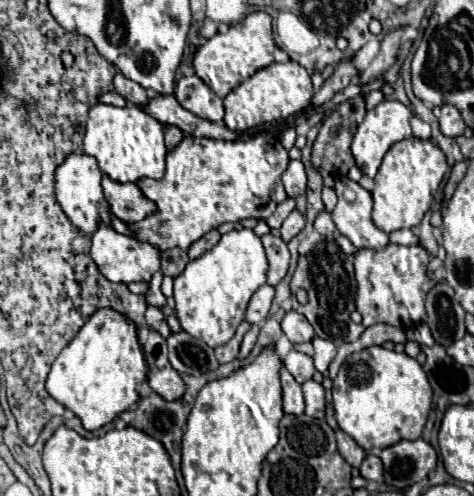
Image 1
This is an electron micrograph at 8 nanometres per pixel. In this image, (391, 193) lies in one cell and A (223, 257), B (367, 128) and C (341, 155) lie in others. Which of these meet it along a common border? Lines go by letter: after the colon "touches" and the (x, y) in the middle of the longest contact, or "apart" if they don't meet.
A: apart
B: touches (387, 151)
C: apart

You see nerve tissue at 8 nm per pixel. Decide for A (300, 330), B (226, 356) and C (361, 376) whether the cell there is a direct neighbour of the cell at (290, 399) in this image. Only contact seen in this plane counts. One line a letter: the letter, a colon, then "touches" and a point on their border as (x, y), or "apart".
A: apart
B: apart
C: apart

